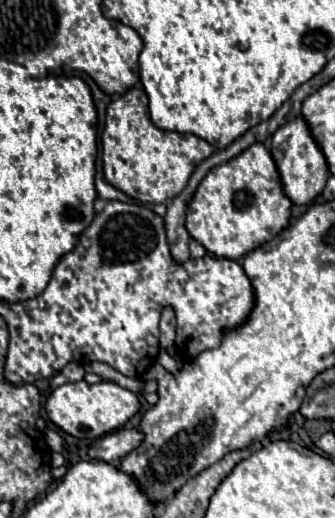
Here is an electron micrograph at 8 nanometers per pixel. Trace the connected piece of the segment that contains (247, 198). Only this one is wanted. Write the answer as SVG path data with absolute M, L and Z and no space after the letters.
M262 143L250 145L238 157L212 167L206 177L200 181L186 209L186 229L194 241L198 241L208 253L226 259L238 259L250 253L254 247L272 239L278 231L282 231L290 221L290 199L282 195L282 187L278 187L278 171L274 171L274 161L270 159L270 151Z

